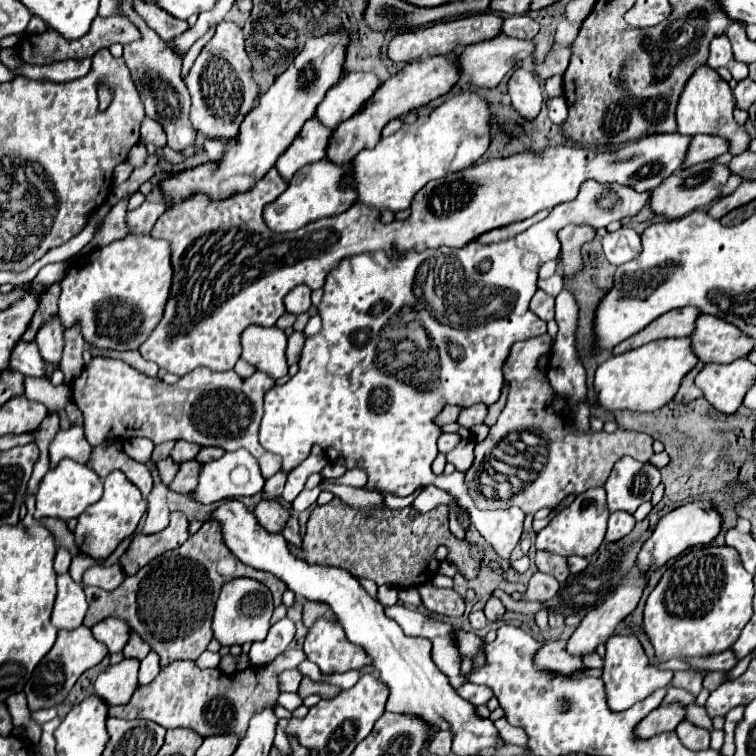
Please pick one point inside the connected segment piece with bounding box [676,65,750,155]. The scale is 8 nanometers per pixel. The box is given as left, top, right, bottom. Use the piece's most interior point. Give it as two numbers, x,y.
705,106

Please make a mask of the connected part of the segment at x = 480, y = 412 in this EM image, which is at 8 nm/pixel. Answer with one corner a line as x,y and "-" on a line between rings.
476,403
476,405
472,405
472,407
462,409
462,413
460,413
460,417
458,417
458,423
460,423
462,427
470,429
470,427
482,423
482,421
486,419
486,415
488,415
488,407
486,407
484,403

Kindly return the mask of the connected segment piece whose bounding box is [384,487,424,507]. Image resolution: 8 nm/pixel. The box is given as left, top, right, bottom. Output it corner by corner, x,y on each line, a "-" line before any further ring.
424,487
418,488
414,493
407,497
396,497
396,495
384,495
386,499
386,505
388,507
406,507
412,504
413,500
419,495
419,493
424,489

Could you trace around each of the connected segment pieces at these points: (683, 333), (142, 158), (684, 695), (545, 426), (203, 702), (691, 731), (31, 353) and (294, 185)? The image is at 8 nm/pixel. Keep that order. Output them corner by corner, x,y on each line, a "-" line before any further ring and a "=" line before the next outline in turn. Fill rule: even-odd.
682,307
682,309
672,309
664,315
660,315
652,325
646,325
636,337
630,337
628,341
622,341
612,349
612,355
622,355
630,349
642,347
654,339
664,339
664,337
688,337
692,333
692,321
698,317
698,309
692,307
=
138,143
138,145
134,145
130,150
127,161
133,167
138,167
146,163
146,157
148,157
148,153
146,153
146,145
144,145
144,143
=
668,687
668,693
666,693
662,705
668,705
668,703
684,703
684,705
688,705
688,703
694,703
694,697
684,689
=
544,333
544,335
538,335
538,337
532,337
532,339
526,339
526,341
520,341
514,345
514,349
510,349
510,355
508,355
508,361
504,365
504,379
510,383
510,395
508,395
508,403
506,407
502,409
498,421
490,427
490,435
476,445
476,459
472,463
472,467
468,469
466,473
466,487
468,487
468,495
474,499
476,507
478,509
500,509
500,505
504,507
520,507
526,515
534,515
538,509
542,507
556,507
566,495
578,495
578,493
584,493
586,489
592,489
592,487
602,487
606,483
606,479
610,477
610,471
614,467
614,463
624,457
624,455
630,455
630,457
636,457
638,461
648,461
654,451
652,451
652,437
646,435
646,433
636,433
636,431
624,431
624,429
618,429
616,433
606,433
606,431
578,431
576,427
570,427
564,417
560,419
560,415
556,413
546,413
546,403
550,405
552,401
552,389
550,385
546,383
546,377
540,375
538,371
538,359
548,353
552,347
552,339
-
508,433
512,433
512,473
520,473
520,489
516,489
518,493
510,499
510,501
488,501
480,489
478,489
478,473
480,473
480,467
482,467
482,461
484,457
496,447
498,441
502,441
=
286,649
268,665
262,665
262,667
252,665
244,671
236,671
228,675
218,667
200,669
196,667
194,661
178,659
166,665
152,683
140,685
126,705
110,707
110,717
120,717
120,719
140,717
140,719
156,721
166,729
188,727
202,737
234,733
242,739
246,735
250,717
266,707
276,705
280,695
278,673
286,669
298,669
302,661
306,661
306,655
302,651
=
682,721
676,727
676,733
678,733
680,741
692,751
702,751
702,749
710,747
710,731
702,729
690,721
=
20,339
10,355
10,369
20,371
28,377
42,377
44,375
44,363
38,353
38,347
34,341
=
326,159
300,169
292,177
288,189
276,201
264,207
264,223
276,233
288,233
288,231
298,231
312,221
346,211
348,193
340,193
340,173
344,173
344,167
338,167

